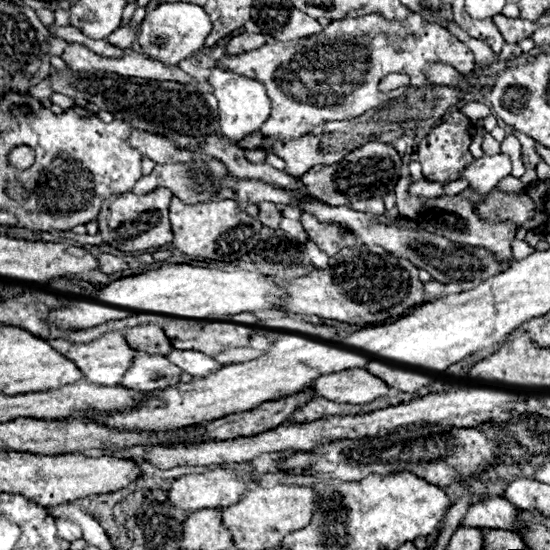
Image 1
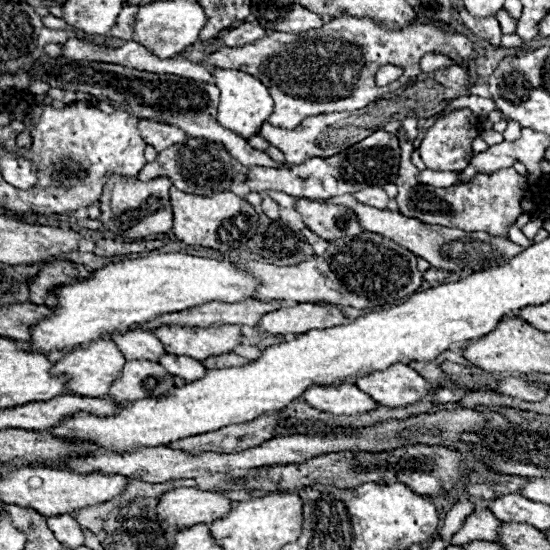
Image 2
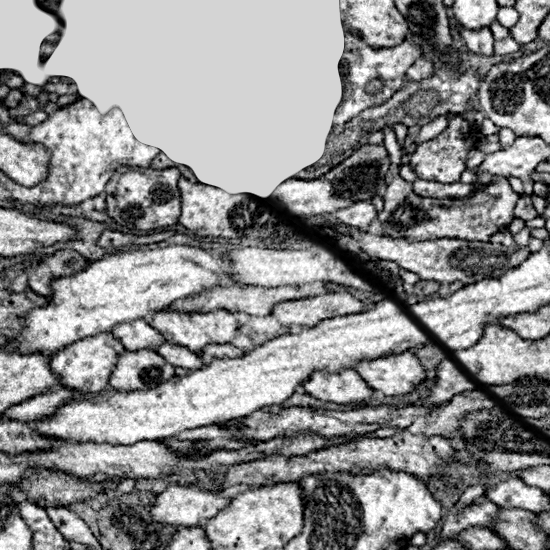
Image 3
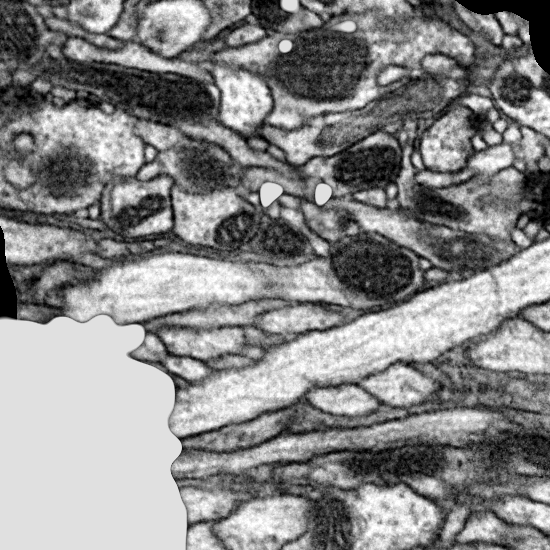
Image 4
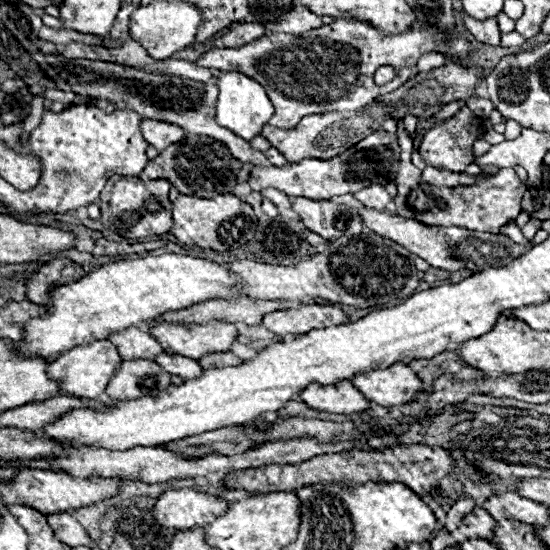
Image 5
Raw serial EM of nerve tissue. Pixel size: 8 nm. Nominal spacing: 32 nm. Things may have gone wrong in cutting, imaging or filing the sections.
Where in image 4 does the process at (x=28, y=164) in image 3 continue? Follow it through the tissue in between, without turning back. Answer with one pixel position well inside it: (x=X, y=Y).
(x=19, y=174)

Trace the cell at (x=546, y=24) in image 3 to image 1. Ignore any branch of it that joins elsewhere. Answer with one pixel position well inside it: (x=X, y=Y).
(x=548, y=36)

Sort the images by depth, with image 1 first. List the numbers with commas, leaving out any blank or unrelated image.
1, 4, 2, 5, 3

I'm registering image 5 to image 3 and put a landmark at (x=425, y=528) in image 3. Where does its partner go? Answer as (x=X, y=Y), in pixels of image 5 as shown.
(x=417, y=538)

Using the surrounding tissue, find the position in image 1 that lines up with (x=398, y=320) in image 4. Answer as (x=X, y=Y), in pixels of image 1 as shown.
(x=395, y=336)

